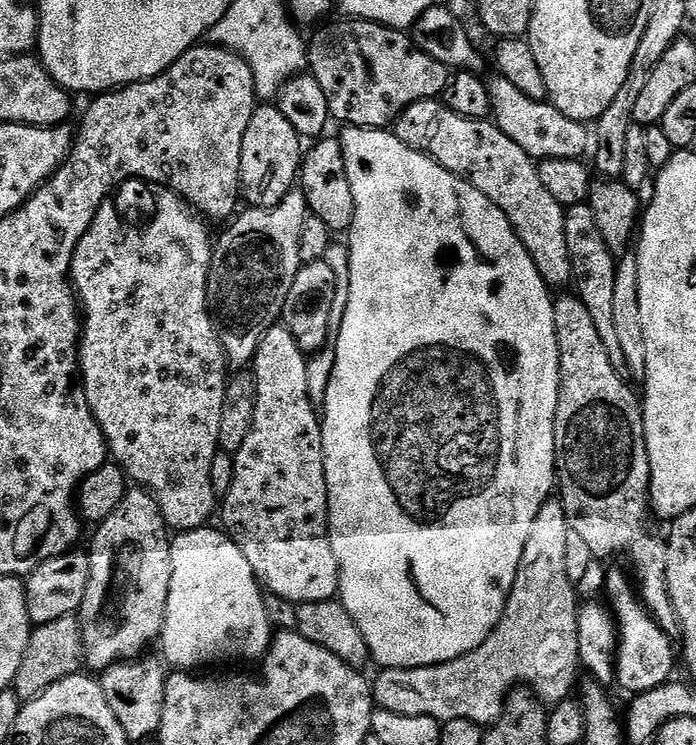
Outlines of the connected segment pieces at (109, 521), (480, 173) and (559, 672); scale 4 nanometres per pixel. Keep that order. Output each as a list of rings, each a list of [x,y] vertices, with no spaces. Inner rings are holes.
[[[132,490],[124,497],[124,501],[120,504],[118,511],[110,518],[106,518],[95,529],[96,537],[92,540],[92,548],[88,552],[88,561],[90,562],[90,582],[86,582],[86,598],[82,598],[82,606],[78,613],[80,617],[80,625],[84,631],[84,662],[90,669],[103,670],[109,668],[111,664],[118,664],[135,660],[148,648],[148,644],[155,645],[159,641],[162,630],[164,629],[164,619],[166,618],[166,602],[170,598],[170,574],[172,567],[170,566],[170,554],[172,553],[172,540],[170,539],[170,529],[165,524],[160,507],[156,505],[156,497],[147,490]]]
[[[439,99],[414,102],[396,119],[394,131],[406,146],[425,152],[455,176],[462,176],[470,181],[474,187],[482,190],[482,194],[486,194],[490,202],[494,202],[494,206],[498,206],[498,210],[502,210],[502,214],[506,214],[522,246],[526,246],[526,254],[534,258],[534,266],[538,266],[538,274],[548,283],[549,289],[564,290],[567,289],[564,287],[572,284],[570,250],[566,246],[566,210],[558,202],[554,202],[554,197],[547,192],[546,186],[542,186],[537,161],[528,156],[526,150],[522,150],[522,146],[514,142],[514,138],[506,138],[506,134],[502,134],[500,127],[491,119],[471,120],[454,114],[454,110],[450,110]]]
[[[550,498],[538,510],[534,526],[530,526],[530,538],[526,538],[526,550],[518,574],[514,578],[512,592],[504,607],[498,626],[470,654],[445,664],[435,664],[425,668],[385,668],[374,681],[374,700],[379,707],[394,714],[407,716],[429,716],[445,722],[450,719],[469,719],[481,726],[491,726],[502,714],[504,700],[517,686],[527,686],[540,697],[545,705],[555,706],[569,699],[577,687],[576,671],[581,671],[580,630],[582,616],[576,613],[577,585],[566,578],[566,538],[570,529],[566,510],[559,499]]]

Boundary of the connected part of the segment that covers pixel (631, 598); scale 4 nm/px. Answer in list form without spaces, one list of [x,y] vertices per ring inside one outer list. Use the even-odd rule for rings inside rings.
[[[620,572],[608,576],[608,592],[612,595],[610,612],[618,629],[618,651],[615,653],[615,679],[620,679],[628,694],[649,692],[658,686],[669,683],[672,672],[672,639],[669,633],[660,628],[660,623],[649,614],[640,599],[633,581]],[[629,580],[629,581],[628,581]],[[620,628],[620,632],[619,632]]]

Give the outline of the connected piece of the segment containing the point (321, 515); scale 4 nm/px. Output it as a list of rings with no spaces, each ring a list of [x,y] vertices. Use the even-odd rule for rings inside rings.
[[[283,326],[269,328],[262,338],[250,371],[256,377],[254,422],[242,450],[234,454],[234,483],[222,497],[223,531],[246,554],[265,593],[294,605],[333,599],[340,590],[340,567],[328,537],[328,487],[322,446],[322,420],[307,392],[309,357]]]

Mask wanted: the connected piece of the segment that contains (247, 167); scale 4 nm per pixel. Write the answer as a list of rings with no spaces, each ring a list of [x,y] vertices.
[[[260,106],[250,118],[250,126],[246,126],[246,134],[242,138],[242,166],[240,167],[240,190],[242,200],[248,208],[273,208],[286,198],[288,192],[297,187],[302,163],[302,137],[296,133],[294,126],[286,122],[279,107]]]

